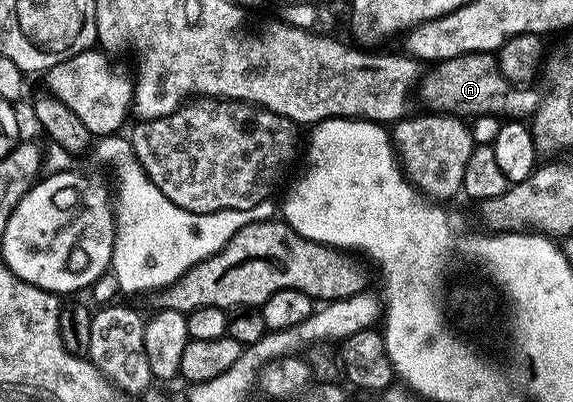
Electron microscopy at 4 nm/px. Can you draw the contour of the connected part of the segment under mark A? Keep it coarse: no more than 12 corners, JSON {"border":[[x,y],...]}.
{"border":[[492,53],[438,61],[424,109],[526,121],[540,93],[503,77]]}

